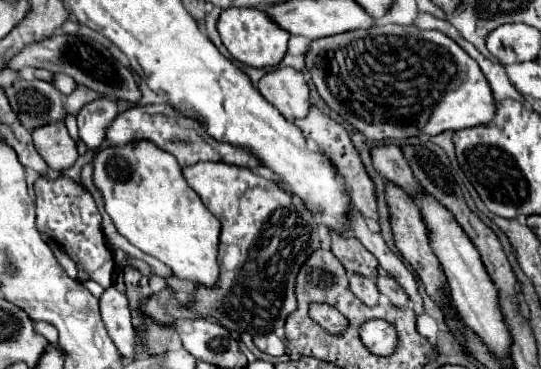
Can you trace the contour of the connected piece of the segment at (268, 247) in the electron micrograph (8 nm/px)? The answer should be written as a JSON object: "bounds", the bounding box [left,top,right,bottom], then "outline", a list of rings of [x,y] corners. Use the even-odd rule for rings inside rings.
{"bounds":[139,163,319,335],"outline":[[[195,163],[183,169],[183,177],[189,187],[203,199],[205,207],[221,221],[221,237],[219,237],[219,267],[221,275],[213,287],[195,285],[193,295],[187,303],[181,303],[175,297],[171,287],[165,287],[159,293],[151,293],[141,301],[139,311],[159,325],[173,325],[177,319],[215,319],[229,331],[265,335],[285,325],[289,313],[297,309],[295,303],[295,277],[299,265],[319,249],[317,223],[309,219],[309,213],[303,213],[297,205],[293,205],[293,195],[283,191],[275,181],[267,181],[263,177],[253,175],[247,167],[237,167],[229,163]]]}

